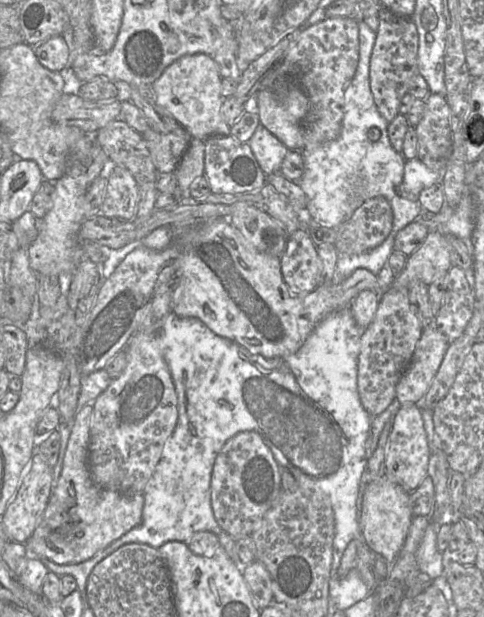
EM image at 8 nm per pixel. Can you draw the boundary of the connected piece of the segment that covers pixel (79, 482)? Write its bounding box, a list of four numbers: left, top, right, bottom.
[25,404,143,565]

